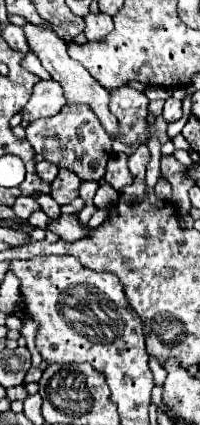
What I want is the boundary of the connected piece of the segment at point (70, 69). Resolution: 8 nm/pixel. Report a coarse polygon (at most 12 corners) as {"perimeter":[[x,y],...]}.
{"perimeter":[[27,24],[31,52],[63,86],[67,102],[87,104],[119,138],[109,92],[67,54],[51,30]]}

